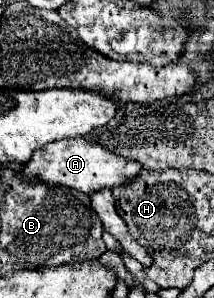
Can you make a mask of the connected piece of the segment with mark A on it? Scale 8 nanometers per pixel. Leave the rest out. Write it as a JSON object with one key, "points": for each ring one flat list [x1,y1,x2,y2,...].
{"points":[[82,137,70,139,70,141,54,141,50,145,44,145,38,149,32,159,22,169,24,181,42,181,46,185,64,185,82,193,94,193,104,187,116,187,126,183,130,177,138,175,142,167,136,161,118,157,104,149,98,143,90,143]]}

